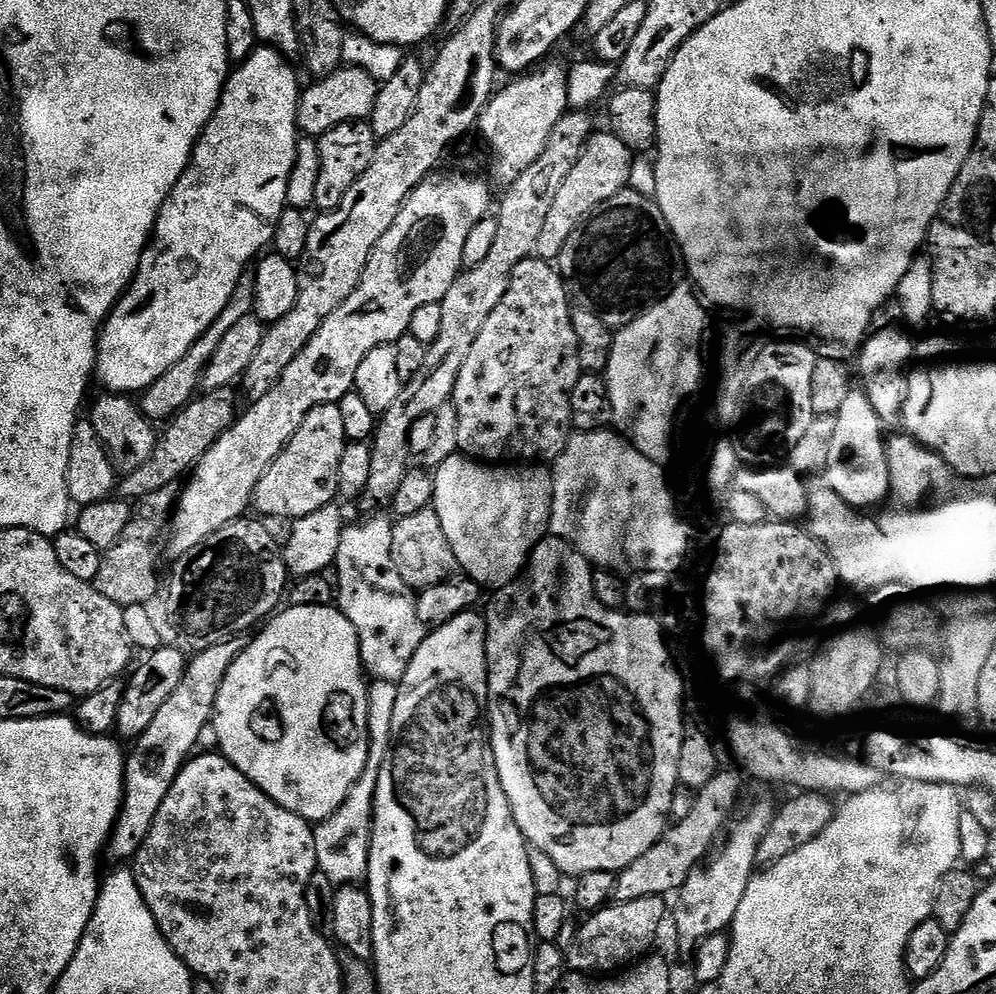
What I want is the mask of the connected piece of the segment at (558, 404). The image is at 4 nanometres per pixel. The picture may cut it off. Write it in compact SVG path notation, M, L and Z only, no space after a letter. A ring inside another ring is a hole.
M521 258L512 265L508 280L508 289L502 292L497 299L496 305L492 311L479 321L476 337L472 340L472 345L468 348L468 353L464 356L464 361L458 364L456 368L455 384L450 399L451 406L456 407L454 411L454 444L463 455L469 458L475 458L481 462L555 462L560 459L561 454L566 450L568 441L574 432L572 423L572 407L570 406L570 398L574 386L578 382L578 378L582 374L579 364L579 346L578 337L574 334L574 326L571 325L571 314L573 305L568 305L568 296L570 300L570 292L566 287L566 281L555 267L552 268L544 260L528 260L529 258Z

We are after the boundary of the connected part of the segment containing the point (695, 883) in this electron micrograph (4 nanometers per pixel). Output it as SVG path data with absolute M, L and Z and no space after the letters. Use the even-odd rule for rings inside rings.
M768 800L758 801L741 818L740 825L733 830L724 849L711 857L712 865L688 875L687 882L678 893L680 901L676 904L676 932L682 939L703 942L731 929L734 916L738 914L738 906L742 906L742 898L746 898L746 886L750 886L752 877L758 871L758 846L762 838L766 838L766 830L770 830L770 822L774 822L777 811L775 803L772 805Z

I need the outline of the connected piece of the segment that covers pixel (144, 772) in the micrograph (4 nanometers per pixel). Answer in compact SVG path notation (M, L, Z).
M228 638L225 644L212 642L196 657L187 661L184 677L178 682L174 694L162 702L162 710L154 714L154 722L146 726L146 730L135 737L132 753L127 753L124 762L124 798L120 802L120 815L112 826L106 845L107 855L116 860L131 861L136 851L142 846L146 834L150 834L150 826L154 822L154 814L158 814L158 806L166 798L174 778L180 773L186 761L193 755L196 743L200 740L204 728L209 727L212 713L216 707L216 691L224 678L228 667L242 651L239 639Z

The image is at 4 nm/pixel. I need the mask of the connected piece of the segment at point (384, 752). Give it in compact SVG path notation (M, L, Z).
M376 680L368 689L368 760L365 770L354 782L344 801L328 818L315 825L316 866L336 886L356 884L368 874L368 852L372 848L372 803L380 767L390 751L389 733L392 715L398 710L398 688L395 683Z

